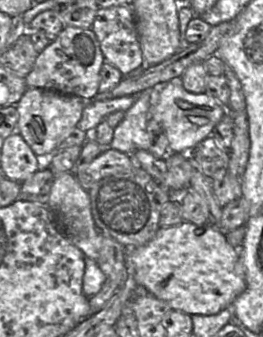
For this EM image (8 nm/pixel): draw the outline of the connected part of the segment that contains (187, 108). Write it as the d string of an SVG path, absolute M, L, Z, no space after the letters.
M172 79L161 86L158 101L151 108L151 117L163 127L169 143L169 150L175 153L189 153L200 142L212 135L214 127L227 113L214 97L206 93L186 91L179 79Z

